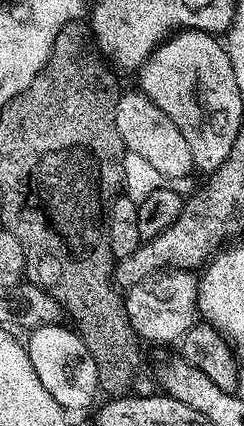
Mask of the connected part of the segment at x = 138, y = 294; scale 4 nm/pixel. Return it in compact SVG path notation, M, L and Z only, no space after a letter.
M166 267L148 275L138 285L127 288L123 296L129 325L141 340L175 344L198 322L196 310L197 276L192 271Z

